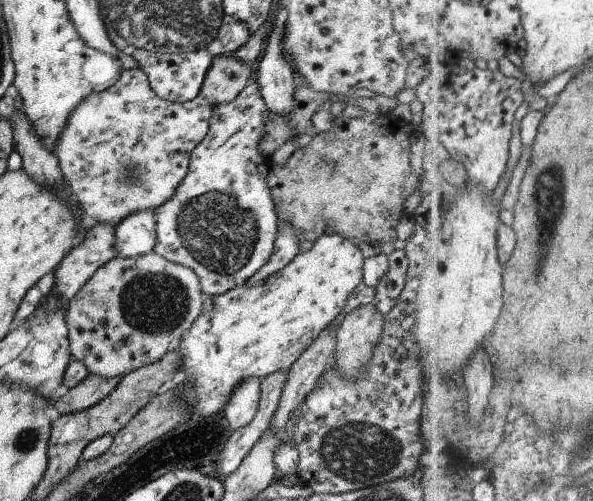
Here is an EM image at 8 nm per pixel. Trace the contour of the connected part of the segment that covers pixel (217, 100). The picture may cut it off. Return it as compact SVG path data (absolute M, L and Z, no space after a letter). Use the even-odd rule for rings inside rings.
M233 54L218 55L211 60L199 94L212 106L226 104L246 86L250 65L237 61Z

